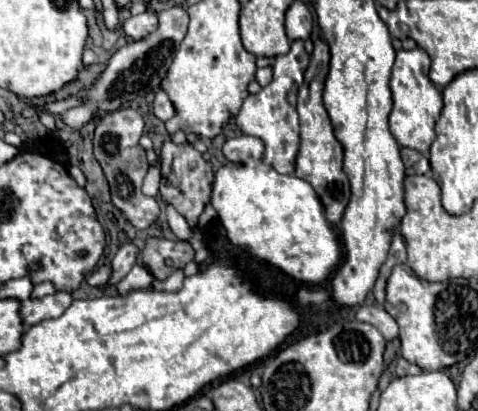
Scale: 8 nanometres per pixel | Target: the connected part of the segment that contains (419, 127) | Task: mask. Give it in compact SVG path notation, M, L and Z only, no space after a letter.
M414 47L410 51L400 49L396 53L396 63L392 69L390 89L392 89L392 113L390 113L390 131L398 145L416 149L420 153L426 153L436 139L436 121L442 113L442 95L434 87L434 83L428 79L430 71L430 57L422 47Z

